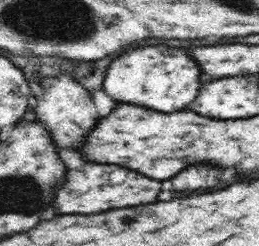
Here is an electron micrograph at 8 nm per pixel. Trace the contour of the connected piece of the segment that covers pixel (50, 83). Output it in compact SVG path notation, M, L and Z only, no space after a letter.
M59 74L59 78L43 76L36 84L32 101L37 114L36 120L46 126L56 146L61 148L79 150L83 140L99 120L99 112L91 100L91 94L67 74Z

